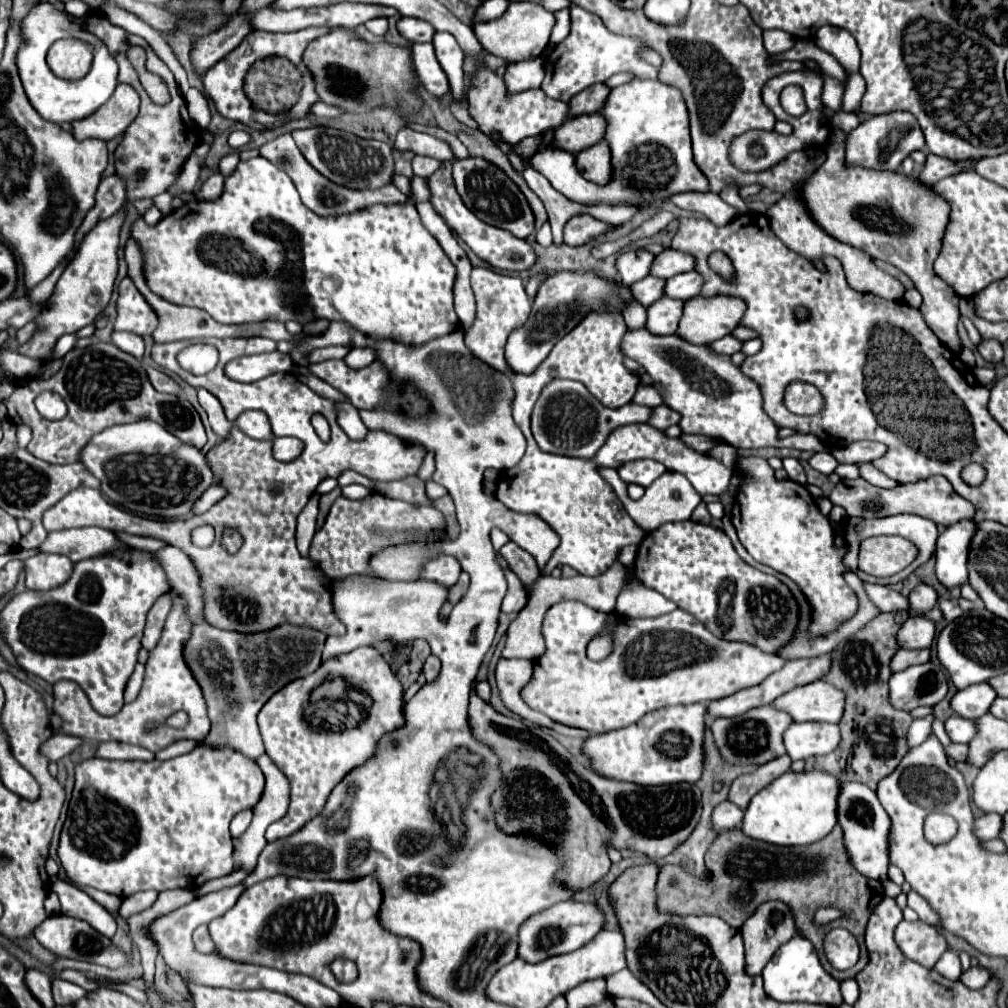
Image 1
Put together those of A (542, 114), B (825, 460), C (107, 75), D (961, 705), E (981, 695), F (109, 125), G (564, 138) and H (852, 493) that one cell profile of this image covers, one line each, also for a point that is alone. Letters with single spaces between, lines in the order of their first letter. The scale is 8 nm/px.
A
B
C
D E
F
G
H

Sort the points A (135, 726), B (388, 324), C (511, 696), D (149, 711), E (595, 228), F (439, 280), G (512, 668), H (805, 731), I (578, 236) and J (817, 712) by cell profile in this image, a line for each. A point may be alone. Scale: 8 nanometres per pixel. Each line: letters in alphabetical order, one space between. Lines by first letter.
A D
B F
C G
E I
H
J

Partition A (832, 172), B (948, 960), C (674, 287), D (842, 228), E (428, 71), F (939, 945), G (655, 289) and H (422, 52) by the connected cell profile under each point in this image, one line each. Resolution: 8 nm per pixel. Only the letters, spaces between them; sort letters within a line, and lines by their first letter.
A D
B
C
E H
F
G

